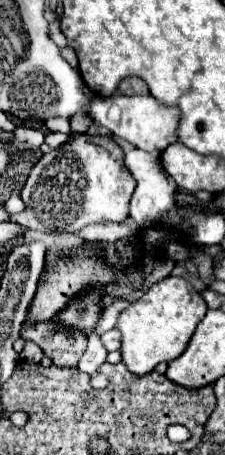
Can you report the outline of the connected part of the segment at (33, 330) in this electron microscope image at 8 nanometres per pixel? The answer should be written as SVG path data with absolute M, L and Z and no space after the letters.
M44 321L44 323L32 325L32 327L24 327L24 329L22 329L22 339L34 341L36 345L40 345L40 349L44 351L44 355L50 357L56 367L76 367L80 355L82 355L84 349L86 349L86 335L84 335L84 333L60 329L54 321Z

